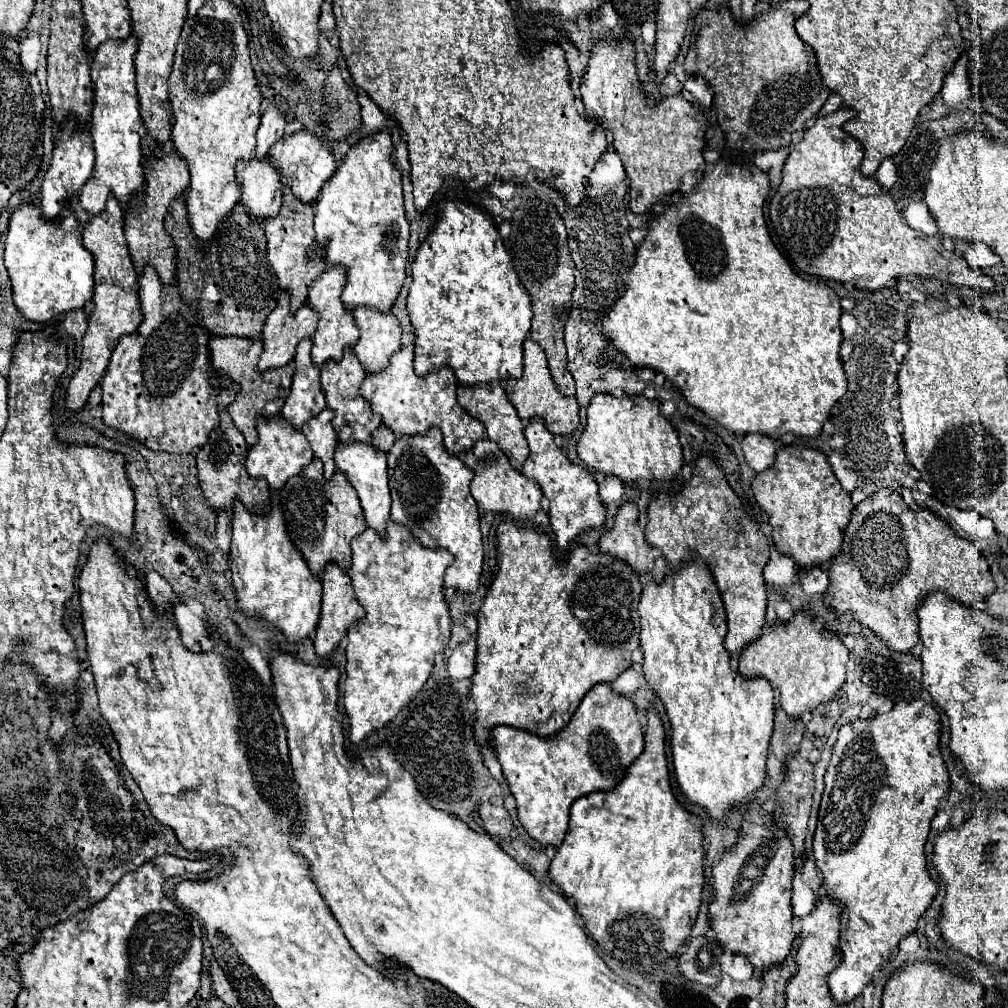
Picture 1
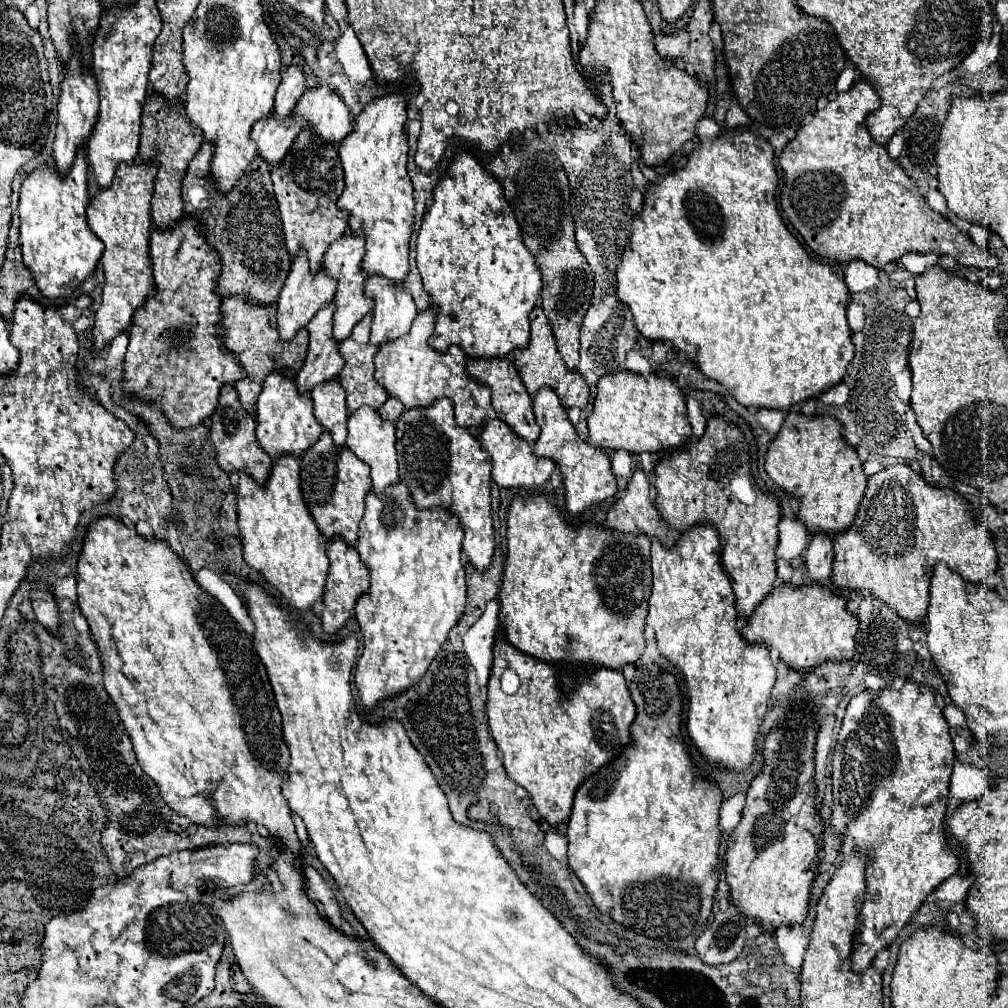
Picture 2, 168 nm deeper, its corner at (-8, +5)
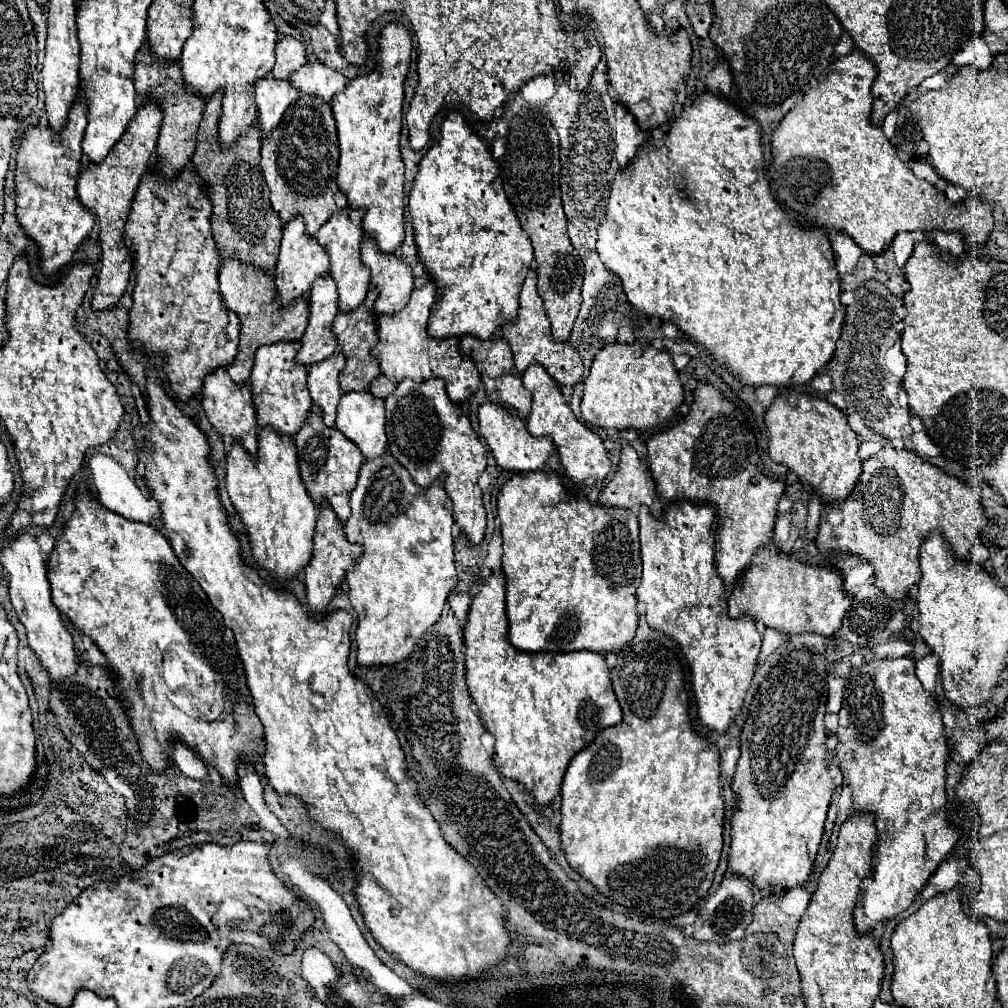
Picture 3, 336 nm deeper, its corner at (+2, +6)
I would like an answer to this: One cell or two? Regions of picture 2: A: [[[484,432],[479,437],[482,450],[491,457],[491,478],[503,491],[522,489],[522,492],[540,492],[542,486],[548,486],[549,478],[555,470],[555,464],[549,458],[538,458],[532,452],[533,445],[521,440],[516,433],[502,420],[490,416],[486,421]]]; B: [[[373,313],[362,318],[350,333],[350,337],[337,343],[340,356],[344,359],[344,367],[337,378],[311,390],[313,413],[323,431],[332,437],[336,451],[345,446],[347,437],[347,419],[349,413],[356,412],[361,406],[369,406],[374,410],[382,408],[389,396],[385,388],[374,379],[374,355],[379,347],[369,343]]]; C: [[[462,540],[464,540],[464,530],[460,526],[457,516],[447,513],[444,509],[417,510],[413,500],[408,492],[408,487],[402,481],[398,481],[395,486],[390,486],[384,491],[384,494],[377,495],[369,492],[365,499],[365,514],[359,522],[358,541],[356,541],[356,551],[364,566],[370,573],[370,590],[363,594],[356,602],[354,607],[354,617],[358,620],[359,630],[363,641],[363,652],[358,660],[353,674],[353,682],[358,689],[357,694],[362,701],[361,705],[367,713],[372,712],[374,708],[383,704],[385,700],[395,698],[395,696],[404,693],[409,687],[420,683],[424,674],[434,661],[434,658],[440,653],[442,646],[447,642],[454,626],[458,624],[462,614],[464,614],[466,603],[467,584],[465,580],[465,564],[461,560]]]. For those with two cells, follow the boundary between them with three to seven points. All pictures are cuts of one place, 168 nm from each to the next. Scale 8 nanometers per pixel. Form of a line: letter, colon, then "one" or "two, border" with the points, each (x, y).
A: one
B: two, border (337, 378), (337, 382), (344, 390), (345, 405), (348, 413)
C: one

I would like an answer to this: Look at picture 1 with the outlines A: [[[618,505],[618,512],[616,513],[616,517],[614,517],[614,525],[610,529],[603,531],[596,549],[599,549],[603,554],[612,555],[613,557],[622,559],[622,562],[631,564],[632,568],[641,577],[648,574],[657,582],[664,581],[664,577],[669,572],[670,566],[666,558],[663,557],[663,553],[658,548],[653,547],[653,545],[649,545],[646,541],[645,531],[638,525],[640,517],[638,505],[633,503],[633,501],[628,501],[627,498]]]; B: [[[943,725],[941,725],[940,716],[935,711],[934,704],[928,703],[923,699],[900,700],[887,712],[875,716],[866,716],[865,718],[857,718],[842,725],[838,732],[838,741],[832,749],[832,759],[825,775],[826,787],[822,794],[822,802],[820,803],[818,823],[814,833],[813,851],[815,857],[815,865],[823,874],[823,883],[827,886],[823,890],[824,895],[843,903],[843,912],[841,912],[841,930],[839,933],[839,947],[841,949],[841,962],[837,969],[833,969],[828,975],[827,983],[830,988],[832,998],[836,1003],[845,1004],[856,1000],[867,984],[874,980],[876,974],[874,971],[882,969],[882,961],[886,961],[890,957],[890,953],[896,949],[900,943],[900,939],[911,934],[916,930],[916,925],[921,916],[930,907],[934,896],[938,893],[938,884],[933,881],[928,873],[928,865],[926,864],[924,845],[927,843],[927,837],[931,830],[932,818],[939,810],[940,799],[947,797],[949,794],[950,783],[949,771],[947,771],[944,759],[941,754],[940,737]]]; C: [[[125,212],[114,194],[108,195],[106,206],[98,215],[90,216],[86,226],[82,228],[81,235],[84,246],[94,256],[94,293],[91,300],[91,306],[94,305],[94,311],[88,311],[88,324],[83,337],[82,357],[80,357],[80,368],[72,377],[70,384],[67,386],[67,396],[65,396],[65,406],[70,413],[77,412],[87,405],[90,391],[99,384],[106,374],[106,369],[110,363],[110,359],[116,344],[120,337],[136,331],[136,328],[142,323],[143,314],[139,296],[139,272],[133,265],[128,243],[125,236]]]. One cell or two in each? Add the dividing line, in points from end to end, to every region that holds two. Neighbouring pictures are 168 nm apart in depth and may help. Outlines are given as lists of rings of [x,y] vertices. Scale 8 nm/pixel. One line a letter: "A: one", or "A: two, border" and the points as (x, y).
A: one
B: one
C: one

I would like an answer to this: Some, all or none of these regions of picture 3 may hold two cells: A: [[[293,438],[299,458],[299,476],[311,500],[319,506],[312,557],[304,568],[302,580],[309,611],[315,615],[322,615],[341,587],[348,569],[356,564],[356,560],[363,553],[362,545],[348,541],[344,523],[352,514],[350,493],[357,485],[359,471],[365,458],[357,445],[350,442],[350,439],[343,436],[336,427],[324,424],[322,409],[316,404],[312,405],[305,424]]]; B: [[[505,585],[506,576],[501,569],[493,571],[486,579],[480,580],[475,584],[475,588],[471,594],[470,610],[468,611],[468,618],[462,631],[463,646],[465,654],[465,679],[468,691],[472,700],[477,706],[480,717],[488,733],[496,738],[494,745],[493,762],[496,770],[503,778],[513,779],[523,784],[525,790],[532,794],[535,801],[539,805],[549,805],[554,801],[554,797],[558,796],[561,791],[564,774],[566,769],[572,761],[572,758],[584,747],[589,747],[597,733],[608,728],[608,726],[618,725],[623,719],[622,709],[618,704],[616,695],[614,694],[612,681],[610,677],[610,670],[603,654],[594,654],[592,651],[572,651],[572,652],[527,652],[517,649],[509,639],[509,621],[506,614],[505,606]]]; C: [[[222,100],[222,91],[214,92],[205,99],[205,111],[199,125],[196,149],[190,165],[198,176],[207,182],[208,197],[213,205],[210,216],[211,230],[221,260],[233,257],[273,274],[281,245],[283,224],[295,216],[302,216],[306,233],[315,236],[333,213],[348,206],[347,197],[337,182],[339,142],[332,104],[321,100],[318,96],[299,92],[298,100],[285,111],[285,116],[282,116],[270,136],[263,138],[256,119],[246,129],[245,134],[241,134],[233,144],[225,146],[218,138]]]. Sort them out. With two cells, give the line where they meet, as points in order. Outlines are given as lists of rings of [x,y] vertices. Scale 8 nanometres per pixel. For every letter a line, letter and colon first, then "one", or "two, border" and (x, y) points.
A: two, border (319, 506), (324, 500), (343, 523)
B: one
C: two, border (264, 139), (260, 143), (259, 167), (268, 189), (270, 207), (279, 216), (282, 224)

